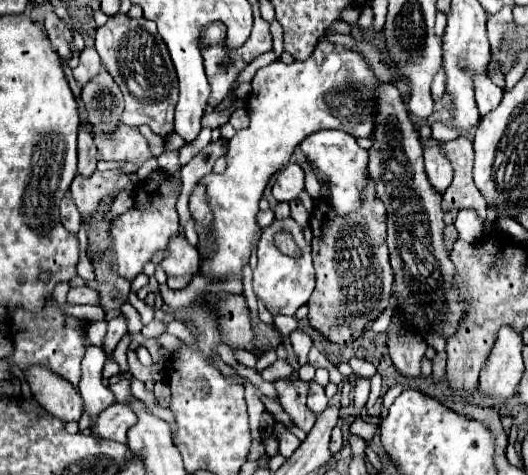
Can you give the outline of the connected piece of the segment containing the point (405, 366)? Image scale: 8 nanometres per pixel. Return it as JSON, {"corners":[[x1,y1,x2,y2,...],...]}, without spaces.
{"corners":[[394,325,388,327,388,337,388,349,394,367,404,377,422,377,422,359,428,345,424,341,414,341,414,337,398,337,398,333,394,333]]}

